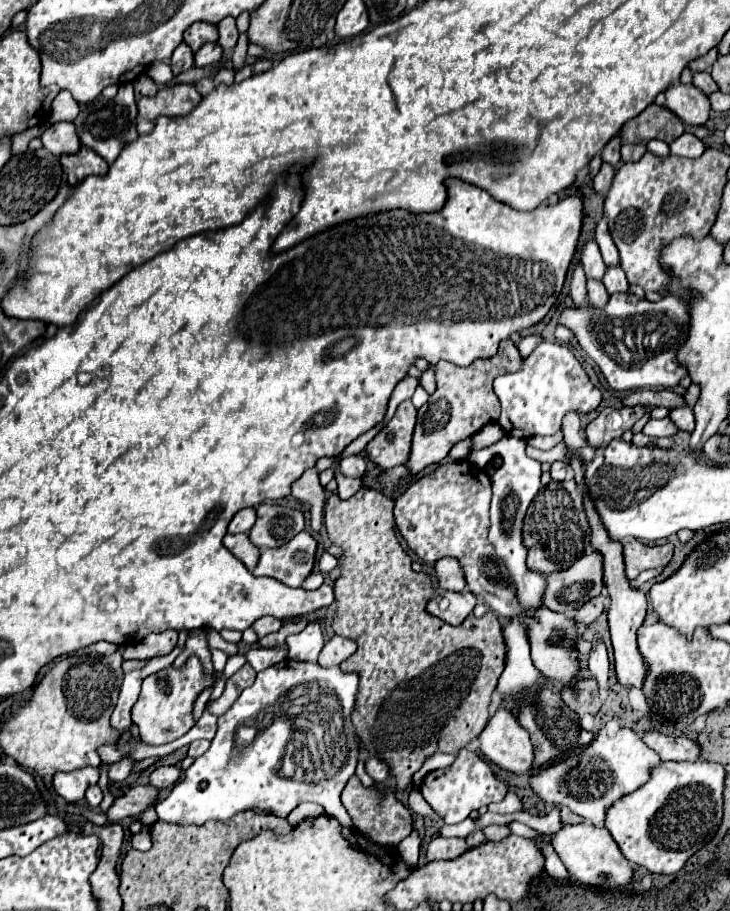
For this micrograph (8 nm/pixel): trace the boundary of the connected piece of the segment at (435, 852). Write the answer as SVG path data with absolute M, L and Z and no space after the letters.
M436 836L428 844L426 860L430 860L430 862L432 860L452 860L452 858L460 856L466 850L468 850L468 844L462 838L442 838L442 836Z

